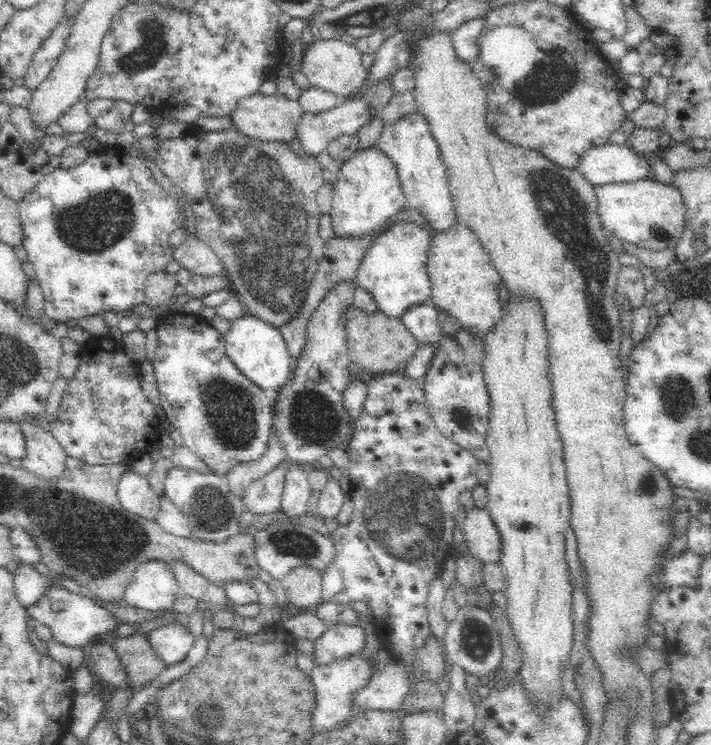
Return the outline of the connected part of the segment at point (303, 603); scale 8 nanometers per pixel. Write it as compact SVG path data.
M297 566L281 578L288 602L303 611L313 611L324 605L322 600L323 571Z

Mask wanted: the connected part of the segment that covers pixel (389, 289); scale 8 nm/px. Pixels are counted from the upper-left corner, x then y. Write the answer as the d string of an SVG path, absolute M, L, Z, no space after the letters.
M402 222L394 224L374 240L360 262L355 283L372 296L378 312L401 319L408 308L430 300L432 290L427 274L427 253L431 235L415 224Z

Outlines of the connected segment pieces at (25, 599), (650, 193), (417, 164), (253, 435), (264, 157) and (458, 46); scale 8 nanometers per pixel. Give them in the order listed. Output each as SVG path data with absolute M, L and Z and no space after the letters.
M20 563L13 575L15 597L24 609L36 604L46 594L48 589L47 581L33 565Z
M648 178L595 185L594 189L606 234L655 253L665 253L677 246L686 226L687 208L681 192L675 186Z
M420 111L406 113L396 120L383 123L383 129L376 144L394 161L402 183L407 205L422 211L432 223L434 232L443 231L457 220L453 202L449 195L446 165L442 153L430 131L430 121Z
M171 312L159 317L155 331L158 348L151 361L160 393L160 405L170 424L180 432L182 444L206 462L211 472L223 477L235 464L259 457L268 447L273 426L272 402L270 396L248 380L230 360L225 351L224 336L204 318L185 312Z
M191 125L182 138L170 140L162 138L160 140L160 148L158 148L155 163L168 176L174 186L182 189L182 194L186 196L188 206L190 206L190 210L194 214L196 236L212 247L217 256L221 258L223 266L228 270L228 276L232 278L234 288L238 291L237 296L244 305L245 315L262 320L270 324L270 327L278 330L293 322L295 317L301 314L302 307L305 306L309 287L313 284L313 279L322 261L322 249L325 243L320 236L319 220L321 212L320 208L318 208L318 202L316 202L317 190L324 184L325 180L315 157L308 154L304 156L297 155L288 147L287 142L262 141L242 133L238 128L206 132L202 131L198 126Z
M480 16L472 20L467 20L454 32L451 32L452 48L460 62L472 66L478 61L478 36L481 35L481 30L484 25L485 19Z

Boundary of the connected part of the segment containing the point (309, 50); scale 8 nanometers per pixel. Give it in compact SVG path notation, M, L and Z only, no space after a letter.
M340 36L315 40L305 48L301 68L301 72L310 84L323 88L324 91L331 92L341 99L365 92L364 88L369 76L369 70L366 70L362 64L362 53L355 45L341 40Z

